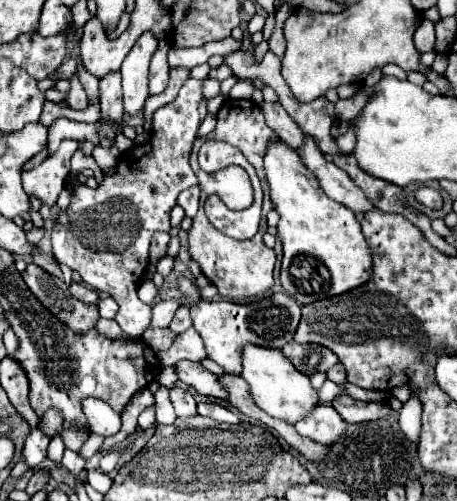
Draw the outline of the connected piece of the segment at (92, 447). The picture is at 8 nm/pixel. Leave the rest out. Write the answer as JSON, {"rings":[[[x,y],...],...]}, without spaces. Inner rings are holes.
{"rings":[[[92,434],[90,438],[88,438],[88,442],[82,446],[82,450],[80,450],[80,454],[82,456],[86,456],[86,458],[90,458],[90,456],[94,456],[98,450],[100,450],[100,446],[102,446],[102,442],[104,442],[104,436],[100,436],[100,434]]]}

